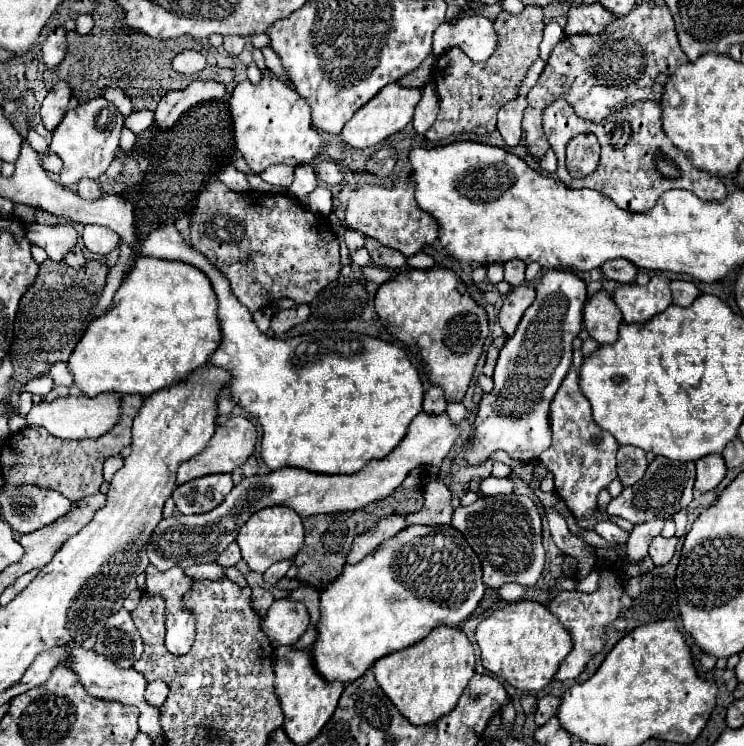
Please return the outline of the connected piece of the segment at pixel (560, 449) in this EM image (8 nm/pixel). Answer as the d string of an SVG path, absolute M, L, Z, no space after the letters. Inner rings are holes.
M570 369L564 377L556 397L550 405L550 421L552 421L552 445L540 455L540 463L554 473L556 495L562 497L566 507L572 511L576 519L588 519L596 511L596 497L602 489L608 487L612 479L616 479L616 451L618 441L604 429L600 429L590 413L590 403L580 391L578 371ZM600 437L600 447L592 445L592 439Z

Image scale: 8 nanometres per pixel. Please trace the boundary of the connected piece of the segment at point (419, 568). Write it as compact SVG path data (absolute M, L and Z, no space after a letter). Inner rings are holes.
M410 525L382 547L366 555L356 565L346 565L342 575L320 595L318 639L312 645L316 669L326 681L350 683L358 679L374 661L412 647L422 641L434 627L458 627L466 621L484 597L482 565L464 535L452 525Z

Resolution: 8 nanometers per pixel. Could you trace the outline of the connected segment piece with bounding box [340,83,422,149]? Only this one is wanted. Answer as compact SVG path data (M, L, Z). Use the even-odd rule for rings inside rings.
M398 83L386 85L376 97L372 97L364 107L360 107L352 115L352 119L344 125L344 129L340 133L342 141L354 149L366 149L366 147L378 145L386 137L402 131L412 121L414 109L416 109L420 99L422 99L422 89L406 89Z

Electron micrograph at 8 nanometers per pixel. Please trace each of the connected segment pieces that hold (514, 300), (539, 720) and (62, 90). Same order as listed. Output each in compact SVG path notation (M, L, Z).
M520 285L514 287L506 297L504 297L504 305L500 309L500 325L504 329L506 335L514 335L514 329L518 325L518 321L522 319L524 311L534 303L536 299L536 289L528 287L528 285Z
M546 695L538 701L538 709L536 709L536 715L534 715L534 721L536 725L544 725L548 723L554 715L556 715L556 707L560 705L560 699L554 697L554 695Z
M58 81L50 93L46 95L40 115L42 115L42 123L46 125L48 131L56 129L56 125L62 121L64 113L68 111L68 103L72 99L72 87L68 85L68 81Z

